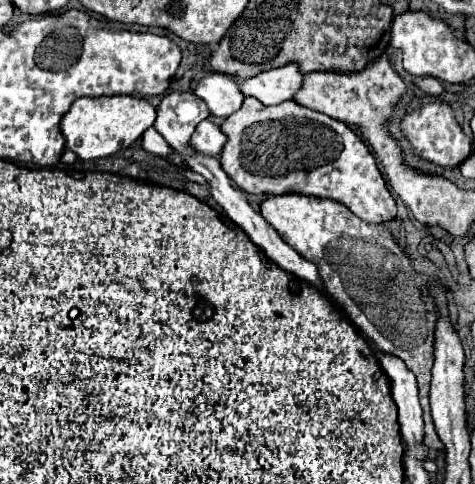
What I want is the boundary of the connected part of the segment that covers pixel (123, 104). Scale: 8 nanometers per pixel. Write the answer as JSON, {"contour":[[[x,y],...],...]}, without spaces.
{"contour":[[[133,96],[79,98],[63,116],[61,132],[65,136],[69,150],[73,150],[81,160],[93,160],[113,156],[115,152],[129,148],[153,122],[155,108],[145,98]]]}

